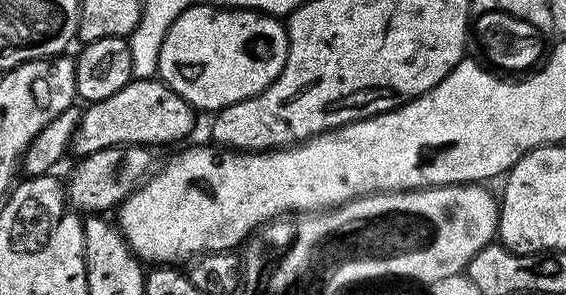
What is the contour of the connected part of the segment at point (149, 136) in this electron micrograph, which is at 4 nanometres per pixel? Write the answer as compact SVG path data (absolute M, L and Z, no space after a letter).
M160 78L129 80L119 93L103 97L103 101L90 103L81 111L81 120L73 134L72 154L84 157L99 153L104 147L126 145L154 145L153 143L177 143L193 131L195 108L179 93L175 93Z

